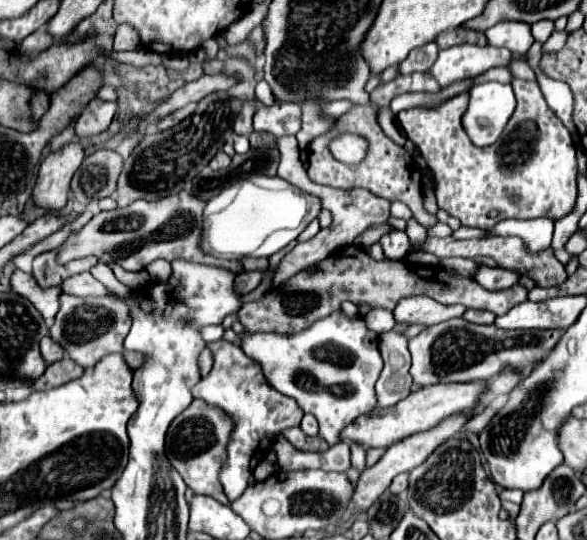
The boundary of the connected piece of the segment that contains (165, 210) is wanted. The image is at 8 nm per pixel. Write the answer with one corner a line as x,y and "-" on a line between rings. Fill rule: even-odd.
181,191
175,195
167,195
159,201
139,199
123,209
101,211
79,233
73,233
65,241
65,245
59,251
59,261
67,263
71,259
95,255
103,263
115,261
127,271
141,271
155,259
185,259
213,267
227,267
229,271
241,273
243,265
239,259
223,261
211,255
203,255
203,251
199,251
199,235
203,233
203,209
205,201
187,191

